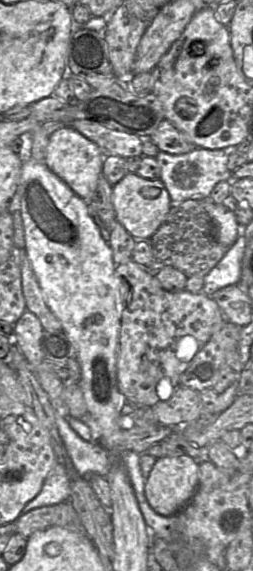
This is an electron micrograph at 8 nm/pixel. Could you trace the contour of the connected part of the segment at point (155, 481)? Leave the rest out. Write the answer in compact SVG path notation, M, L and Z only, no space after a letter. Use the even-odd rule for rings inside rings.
M187 455L157 459L146 480L151 507L164 516L177 514L191 500L199 483L199 461Z

